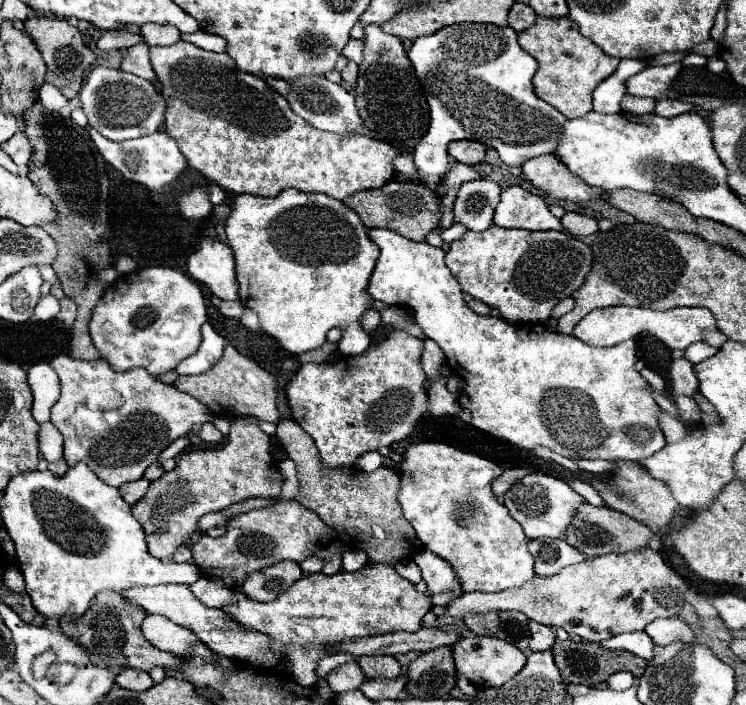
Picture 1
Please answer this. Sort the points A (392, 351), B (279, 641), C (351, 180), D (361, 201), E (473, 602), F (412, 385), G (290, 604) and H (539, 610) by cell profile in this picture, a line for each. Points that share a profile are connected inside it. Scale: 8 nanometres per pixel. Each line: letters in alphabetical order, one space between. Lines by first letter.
A F
B G
C
D
E H

